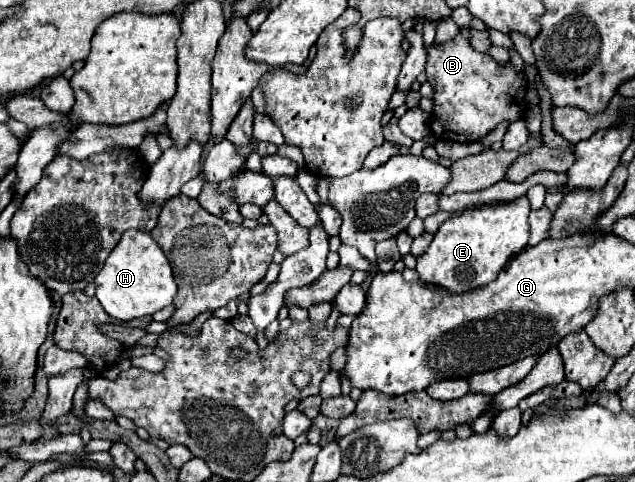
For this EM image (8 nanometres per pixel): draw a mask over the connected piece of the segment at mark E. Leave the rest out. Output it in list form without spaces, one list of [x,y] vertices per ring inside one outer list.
[[[524,195],[500,205],[466,209],[462,215],[446,219],[436,231],[430,247],[418,257],[416,271],[420,279],[424,283],[440,285],[452,293],[472,291],[494,281],[500,269],[528,245],[528,213],[530,201]]]

